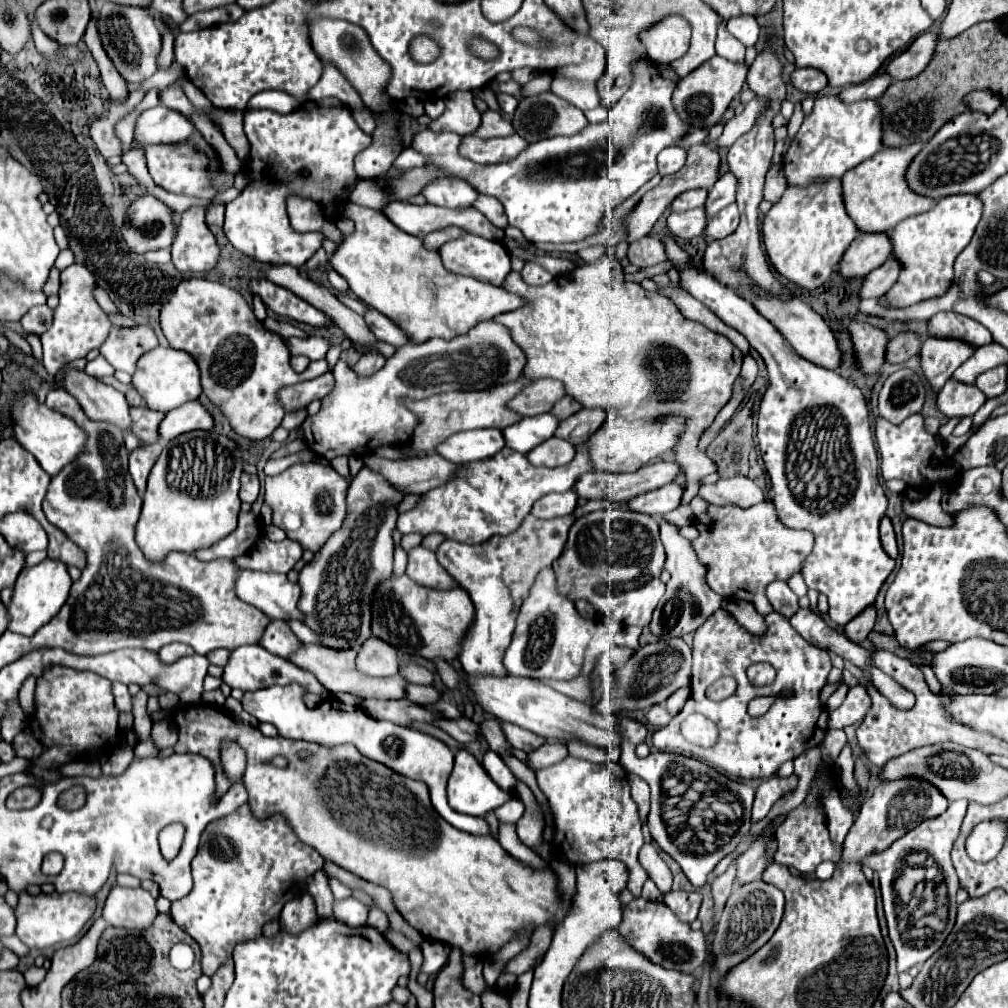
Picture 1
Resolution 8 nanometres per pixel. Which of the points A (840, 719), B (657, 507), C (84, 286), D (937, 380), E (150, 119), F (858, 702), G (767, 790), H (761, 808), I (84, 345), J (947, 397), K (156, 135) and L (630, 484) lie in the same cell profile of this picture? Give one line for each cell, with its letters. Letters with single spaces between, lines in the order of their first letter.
A F
B
C I
D
E K
G H
J
L

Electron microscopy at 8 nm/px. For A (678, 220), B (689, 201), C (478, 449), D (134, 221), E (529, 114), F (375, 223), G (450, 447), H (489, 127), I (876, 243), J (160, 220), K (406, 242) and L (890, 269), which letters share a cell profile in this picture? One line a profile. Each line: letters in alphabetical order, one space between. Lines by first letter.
A
B
C G
D J
E
F K
H
I
L

